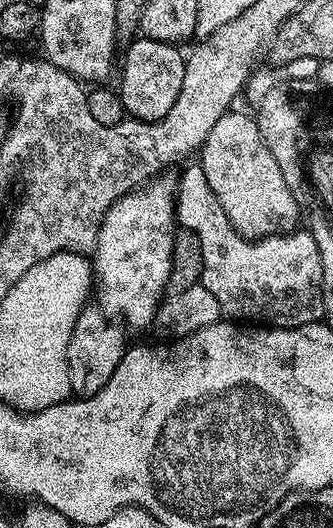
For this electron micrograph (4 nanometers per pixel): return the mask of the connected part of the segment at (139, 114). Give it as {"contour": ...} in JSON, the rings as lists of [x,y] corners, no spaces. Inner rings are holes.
{"contour":[[[138,36],[136,39],[128,42],[129,50],[125,53],[125,66],[120,66],[119,77],[121,73],[121,87],[119,94],[121,96],[122,106],[126,114],[134,121],[158,121],[175,107],[175,99],[179,99],[179,90],[183,87],[183,75],[185,74],[186,54],[180,53],[182,50],[176,45],[159,43],[155,39],[147,39]]]}

